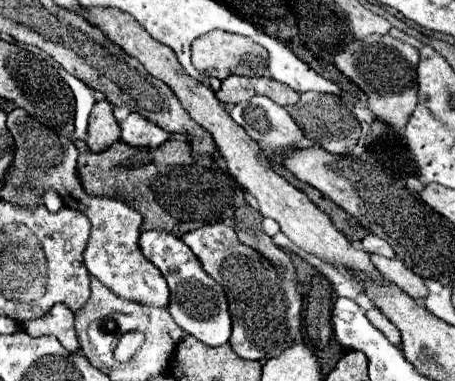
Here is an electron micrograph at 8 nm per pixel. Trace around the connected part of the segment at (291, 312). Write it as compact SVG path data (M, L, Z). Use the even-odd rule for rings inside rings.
M210 223L200 229L188 231L182 241L200 259L204 271L216 283L220 283L226 293L232 317L230 347L236 355L244 359L264 361L276 357L300 337L302 297L296 291L296 283L280 279L276 269L270 267L270 263L260 257L260 253L238 241L230 225Z

